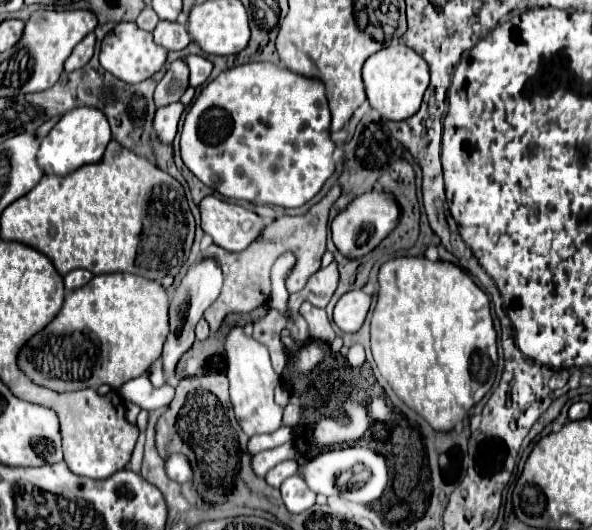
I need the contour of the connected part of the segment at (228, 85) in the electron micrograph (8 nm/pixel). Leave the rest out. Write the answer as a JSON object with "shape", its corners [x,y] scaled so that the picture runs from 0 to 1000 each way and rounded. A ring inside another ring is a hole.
{"shape":[[[421,117],[421,121],[407,121],[397,128],[387,128],[380,136],[373,136],[363,151],[356,151],[326,189],[326,196],[319,200],[319,211],[313,219],[309,230],[309,245],[306,245],[306,298],[313,306],[313,313],[353,355],[367,358],[373,370],[380,374],[394,374],[394,377],[414,377],[414,381],[431,381],[431,385],[465,385],[465,389],[478,389],[478,392],[502,392],[512,389],[515,381],[522,381],[549,347],[549,340],[563,328],[566,309],[563,309],[563,283],[566,272],[556,260],[556,234],[559,234],[559,219],[556,219],[556,204],[552,204],[552,185],[549,185],[549,162],[532,151],[532,147],[515,147],[505,143],[498,136],[488,136],[478,125],[465,125],[458,117]]]}

